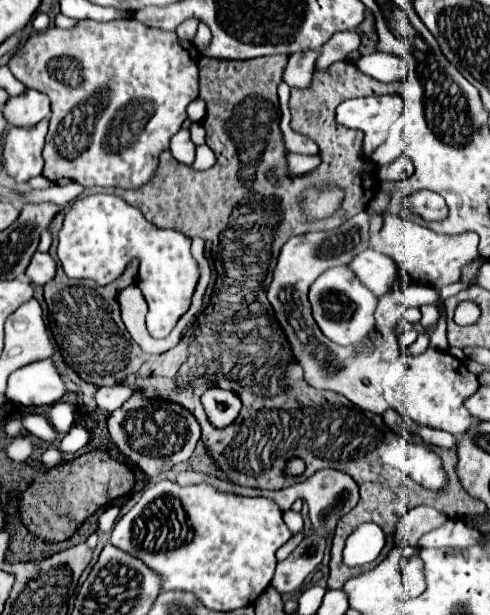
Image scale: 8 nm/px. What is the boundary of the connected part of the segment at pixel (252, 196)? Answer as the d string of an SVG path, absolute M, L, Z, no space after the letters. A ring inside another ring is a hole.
M263 56L255 60L245 60L245 62L213 62L213 60L199 60L199 96L207 102L207 114L203 118L203 126L207 130L207 144L215 152L217 162L205 170L199 172L195 168L185 168L179 164L169 152L161 152L159 156L159 166L155 170L155 176L141 188L137 190L123 190L115 188L113 192L121 196L125 202L135 204L145 218L157 226L157 228L173 228L179 230L187 236L201 236L213 244L213 262L215 262L215 288L211 292L211 298L207 306L203 306L199 318L195 324L185 332L181 342L171 348L167 354L145 354L129 336L121 316L119 316L119 302L117 294L127 288L129 284L135 282L137 270L133 270L133 264L125 268L125 272L111 284L99 286L93 280L71 280L63 272L57 272L57 276L45 284L45 302L49 308L49 326L53 332L55 342L61 348L61 354L65 362L87 382L93 384L111 384L111 382L133 382L139 386L141 392L145 394L161 394L163 398L173 398L181 402L187 410L193 410L195 418L201 422L203 436L201 440L207 444L211 450L213 458L217 460L219 468L229 476L231 482L241 484L241 486L251 486L251 488L267 488L267 490L279 490L293 486L297 482L307 480L311 474L323 468L333 468L341 470L353 479L359 486L360 500L349 514L345 514L335 528L333 536L333 548L331 548L331 572L329 572L329 588L341 588L347 580L357 578L361 572L373 570L377 564L383 561L395 546L393 533L388 533L385 528L391 525L395 528L395 520L404 516L410 509L417 506L411 501L407 487L402 487L402 475L397 466L389 464L385 448L391 448L393 442L397 442L399 435L394 434L394 438L387 438L383 446L375 449L375 440L379 440L379 428L383 428L383 418L379 414L361 410L359 406L351 402L343 402L339 394L333 392L321 392L311 388L303 380L303 368L301 364L293 358L293 350L289 346L289 340L285 338L283 328L279 326L275 318L273 308L269 306L267 300L267 288L273 280L273 270L277 264L277 256L281 246L297 234L307 234L307 232L317 232L317 230L333 230L345 224L349 218L355 216L355 198L357 198L357 212L363 212L367 204L371 202L379 180L377 180L377 166L363 154L363 132L345 128L337 124L335 120L335 108L349 98L366 97L379 94L391 94L391 92L401 92L401 86L393 84L383 84L377 82L375 78L369 78L367 74L359 72L355 64L351 62L335 62L327 70L319 70L313 74L311 86L309 88L291 88L291 124L293 130L313 138L319 144L319 154L321 154L321 168L315 172L309 172L305 176L295 176L287 170L287 148L283 146L283 138L275 138L275 134L281 134L279 122L281 122L281 110L279 110L279 98L277 98L277 84L281 82L281 72L287 64L287 56ZM275 170L279 176L279 186L271 186L265 180L265 172ZM325 184L335 184L341 186L343 190L343 202L341 208L323 220L309 220L307 228L307 218L301 210L301 196L307 188L311 186L325 186ZM219 386L223 390L235 392L243 406L245 406L245 390L249 394L265 394L265 410L241 410L237 420L229 424L227 428L219 430L209 424L207 414L201 406L201 396L211 388ZM291 458L301 458L305 462L305 472L303 476L291 476L285 466ZM365 522L378 524L386 535L386 544L378 558L373 564L361 566L361 568L349 568L343 564L343 546L347 536L355 530L357 526Z

